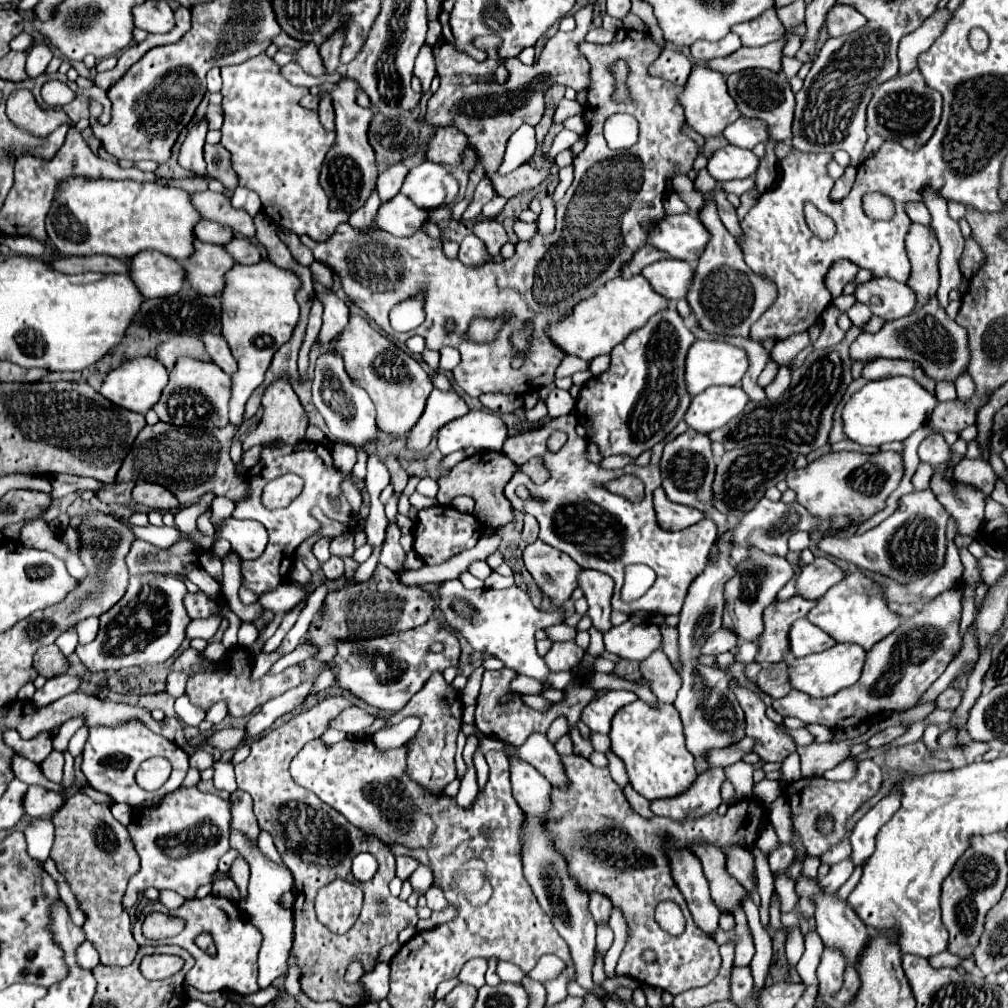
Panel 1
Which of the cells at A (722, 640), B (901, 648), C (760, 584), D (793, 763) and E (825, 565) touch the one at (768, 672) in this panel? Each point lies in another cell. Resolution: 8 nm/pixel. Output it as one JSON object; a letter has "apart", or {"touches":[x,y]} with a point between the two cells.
{"A":"apart","B":{"touches":[783,696]},"C":"apart","D":"apart","E":"apart"}

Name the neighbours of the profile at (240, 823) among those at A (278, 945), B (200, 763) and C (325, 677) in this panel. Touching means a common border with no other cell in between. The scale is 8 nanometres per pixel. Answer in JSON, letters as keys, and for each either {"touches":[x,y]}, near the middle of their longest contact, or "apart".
{"A":{"touches":[243,836]},"B":"apart","C":"apart"}

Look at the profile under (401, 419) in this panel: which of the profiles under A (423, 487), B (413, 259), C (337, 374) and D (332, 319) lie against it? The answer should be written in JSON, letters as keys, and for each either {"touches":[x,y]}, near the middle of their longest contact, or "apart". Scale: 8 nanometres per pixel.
{"A":"apart","B":{"touches":[383,332]},"C":{"touches":[357,385]},"D":{"touches":[342,329]}}

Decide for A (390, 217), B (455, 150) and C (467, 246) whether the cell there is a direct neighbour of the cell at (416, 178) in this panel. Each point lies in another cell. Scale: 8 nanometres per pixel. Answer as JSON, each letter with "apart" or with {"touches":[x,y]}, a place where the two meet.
{"A":{"touches":[414,202]},"B":{"touches":[437,162]},"C":"apart"}

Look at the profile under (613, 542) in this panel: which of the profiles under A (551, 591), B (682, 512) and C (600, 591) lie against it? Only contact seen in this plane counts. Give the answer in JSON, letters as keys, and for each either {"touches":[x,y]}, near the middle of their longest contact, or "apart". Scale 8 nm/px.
{"A":{"touches":[559,550]},"B":{"touches":[658,521]},"C":{"touches":[608,576]}}

